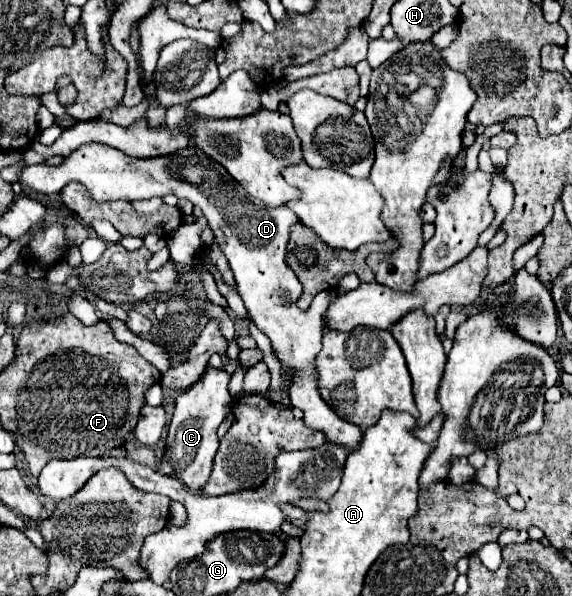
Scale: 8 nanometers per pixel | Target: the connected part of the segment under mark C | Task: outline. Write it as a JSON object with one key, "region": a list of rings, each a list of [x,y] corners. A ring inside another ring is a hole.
{"region":[[[211,369],[203,373],[201,379],[195,385],[191,385],[187,391],[183,391],[175,401],[175,413],[169,423],[167,447],[159,467],[165,475],[181,479],[193,491],[201,491],[201,487],[207,483],[211,475],[213,457],[219,447],[217,427],[221,425],[227,411],[231,409],[229,405],[233,403],[227,385],[229,385],[229,373]]]}

